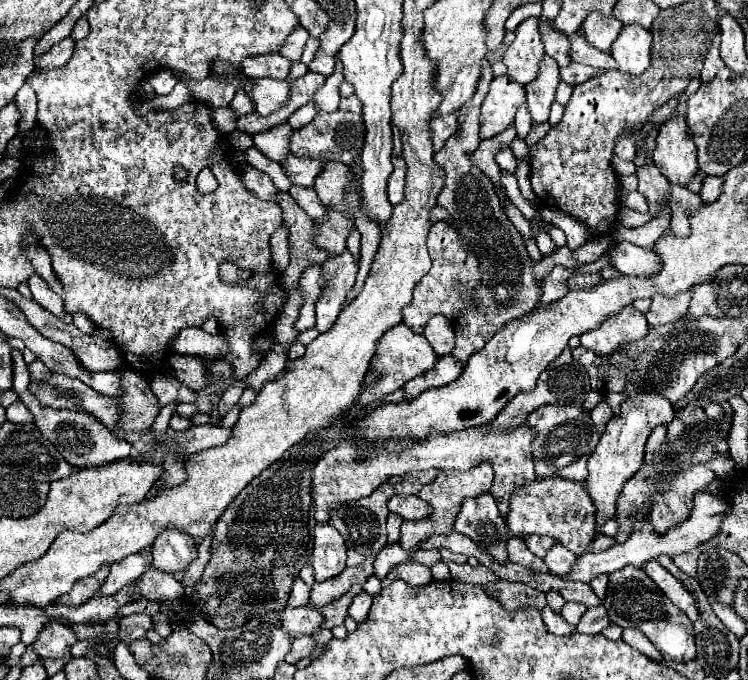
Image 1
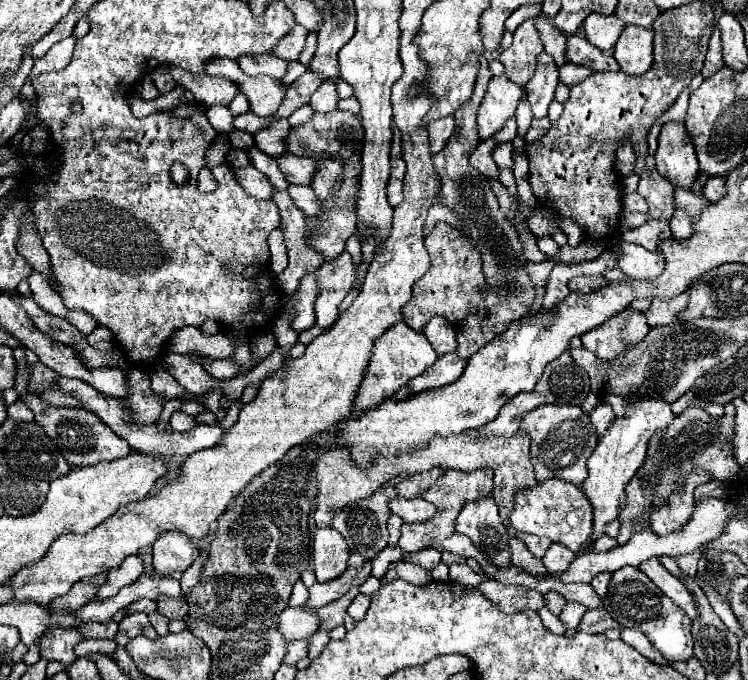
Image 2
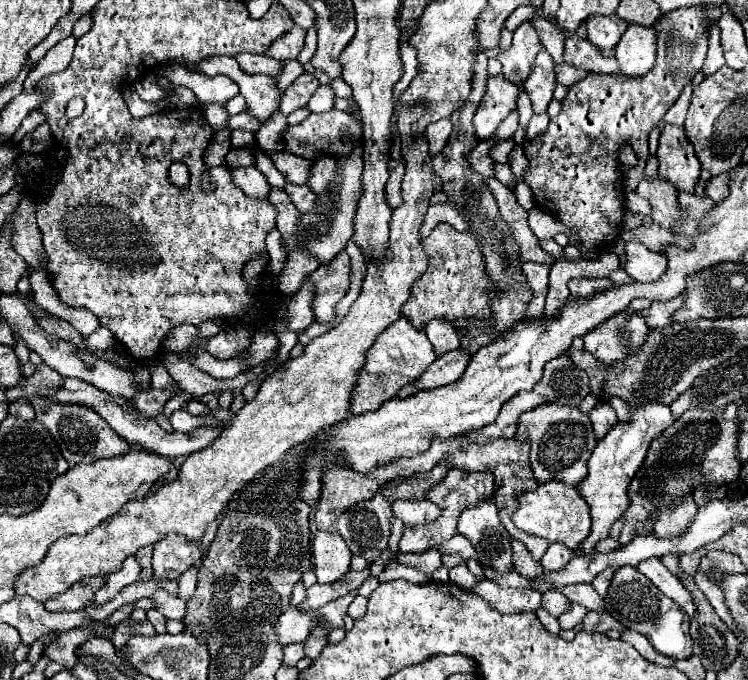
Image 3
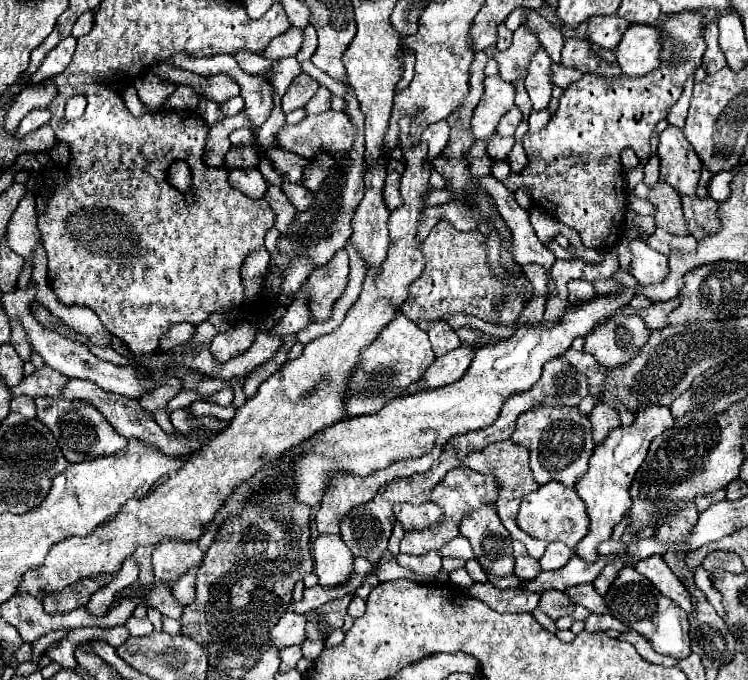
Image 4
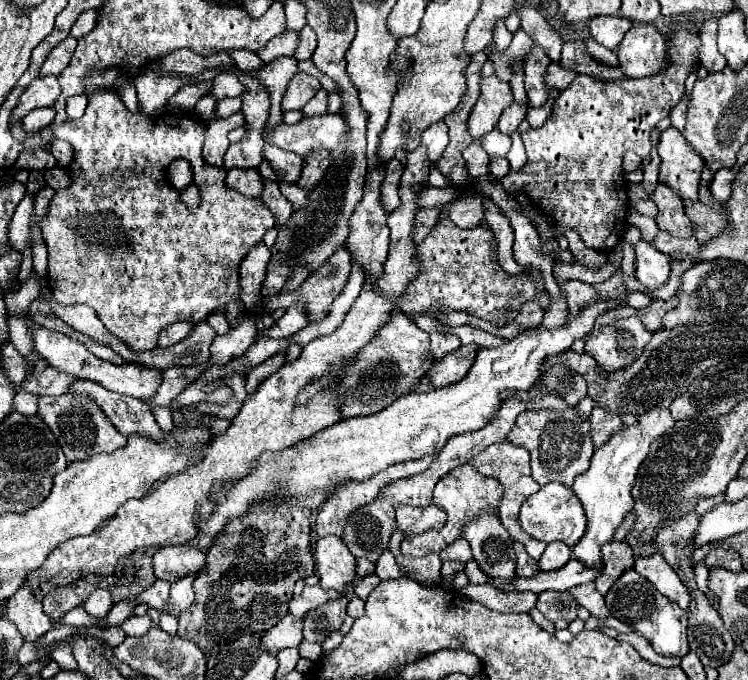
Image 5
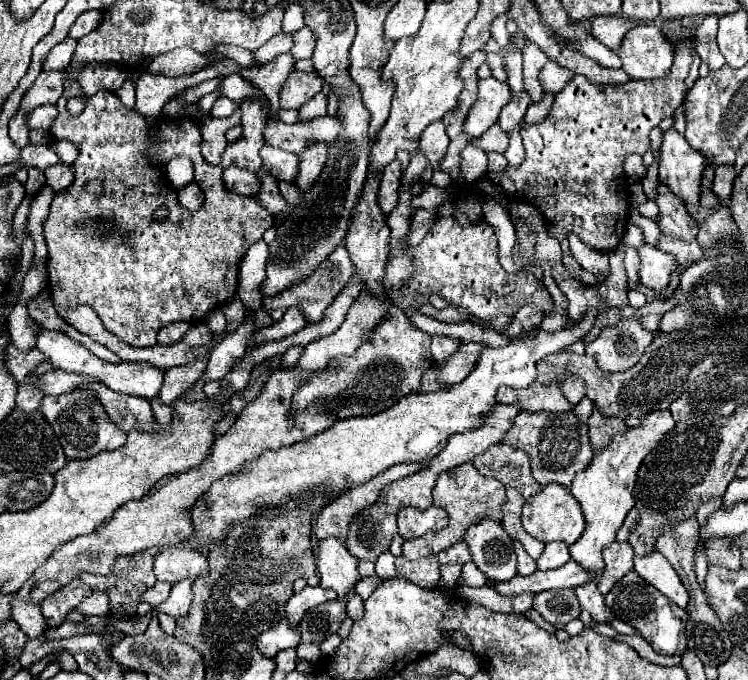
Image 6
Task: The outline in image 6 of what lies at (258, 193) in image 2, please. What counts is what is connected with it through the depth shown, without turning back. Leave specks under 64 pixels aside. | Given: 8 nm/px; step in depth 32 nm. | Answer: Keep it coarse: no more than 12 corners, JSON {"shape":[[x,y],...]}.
{"shape":[[231,166],[223,171],[228,190],[258,196],[260,183],[248,170]]}

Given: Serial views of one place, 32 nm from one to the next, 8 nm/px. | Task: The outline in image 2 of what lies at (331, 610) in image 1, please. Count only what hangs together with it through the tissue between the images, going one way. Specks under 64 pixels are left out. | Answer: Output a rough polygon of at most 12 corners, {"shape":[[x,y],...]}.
{"shape":[[360,586],[318,608],[320,628],[344,624],[350,602],[360,594]]}

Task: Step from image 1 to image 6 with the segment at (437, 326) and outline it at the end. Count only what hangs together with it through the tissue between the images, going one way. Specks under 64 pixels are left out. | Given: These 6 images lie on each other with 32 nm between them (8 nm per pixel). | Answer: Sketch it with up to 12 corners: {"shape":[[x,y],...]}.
{"shape":[[432,334],[432,356],[442,364],[460,346],[458,338]]}

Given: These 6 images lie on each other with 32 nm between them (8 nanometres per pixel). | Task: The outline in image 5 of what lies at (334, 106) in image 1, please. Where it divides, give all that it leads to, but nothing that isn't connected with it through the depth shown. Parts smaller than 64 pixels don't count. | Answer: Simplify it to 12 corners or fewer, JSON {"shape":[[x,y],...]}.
{"shape":[[320,88],[304,106],[304,116],[328,110],[328,92]]}

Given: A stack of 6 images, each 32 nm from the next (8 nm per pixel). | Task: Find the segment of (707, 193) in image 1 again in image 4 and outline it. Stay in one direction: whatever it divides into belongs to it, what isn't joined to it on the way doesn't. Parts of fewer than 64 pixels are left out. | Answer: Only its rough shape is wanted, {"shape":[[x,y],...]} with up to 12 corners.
{"shape":[[732,172],[712,176],[708,196],[716,202],[730,196]]}

